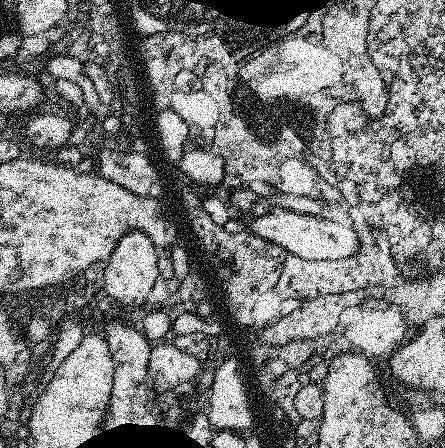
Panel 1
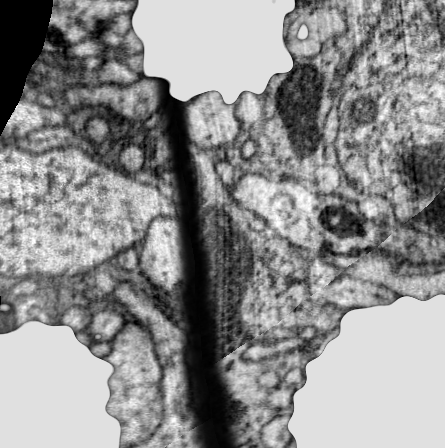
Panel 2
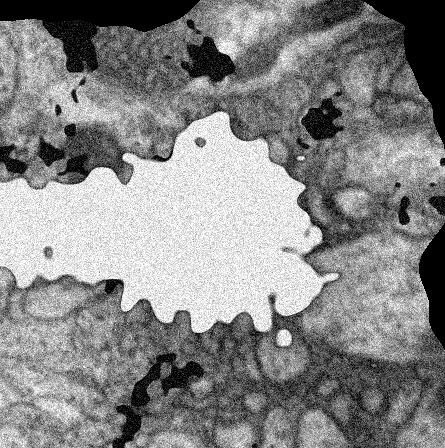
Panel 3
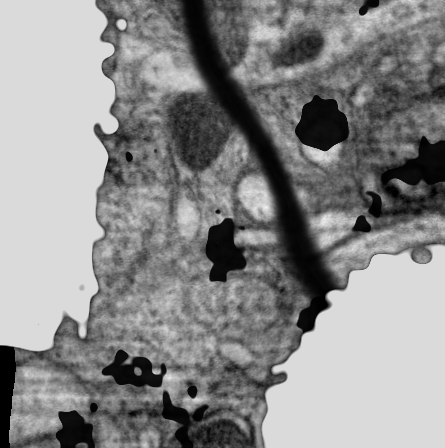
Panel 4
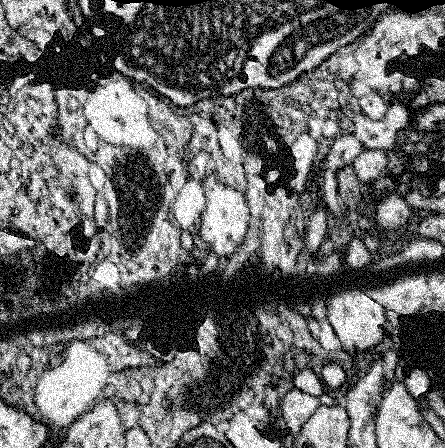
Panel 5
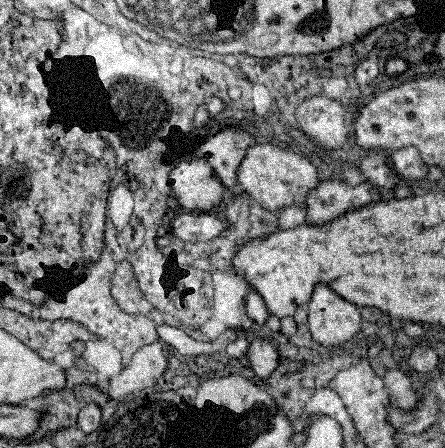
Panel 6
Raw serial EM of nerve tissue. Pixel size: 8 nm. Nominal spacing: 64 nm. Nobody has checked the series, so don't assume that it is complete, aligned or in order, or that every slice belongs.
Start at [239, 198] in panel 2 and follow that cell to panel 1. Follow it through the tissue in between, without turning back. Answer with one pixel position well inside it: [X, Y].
[242, 199]

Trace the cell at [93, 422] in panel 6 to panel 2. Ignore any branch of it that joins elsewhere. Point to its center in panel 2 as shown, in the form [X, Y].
[277, 432]

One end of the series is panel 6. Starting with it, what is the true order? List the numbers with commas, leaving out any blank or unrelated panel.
6, 4, 3, 1, 5, 2

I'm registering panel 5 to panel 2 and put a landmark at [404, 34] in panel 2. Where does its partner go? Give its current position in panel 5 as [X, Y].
[32, 106]

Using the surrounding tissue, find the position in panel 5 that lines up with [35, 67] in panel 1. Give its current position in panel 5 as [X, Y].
[397, 139]

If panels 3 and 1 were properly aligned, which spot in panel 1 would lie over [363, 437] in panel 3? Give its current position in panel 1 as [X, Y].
[39, 370]

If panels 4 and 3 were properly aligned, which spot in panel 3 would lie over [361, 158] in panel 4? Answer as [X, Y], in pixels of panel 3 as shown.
[308, 179]

